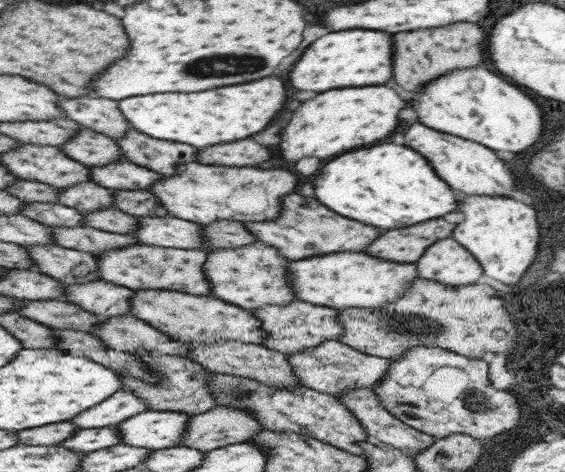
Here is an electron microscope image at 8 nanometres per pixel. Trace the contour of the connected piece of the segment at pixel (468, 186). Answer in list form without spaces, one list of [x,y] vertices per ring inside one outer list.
[[[411,124],[405,132],[405,146],[419,152],[435,170],[435,174],[447,183],[449,188],[462,192],[468,196],[499,196],[506,197],[511,190],[517,190],[519,182],[513,180],[513,174],[509,168],[491,152],[489,148],[476,144],[471,140],[464,140],[457,136],[443,132],[435,132],[423,124]]]

